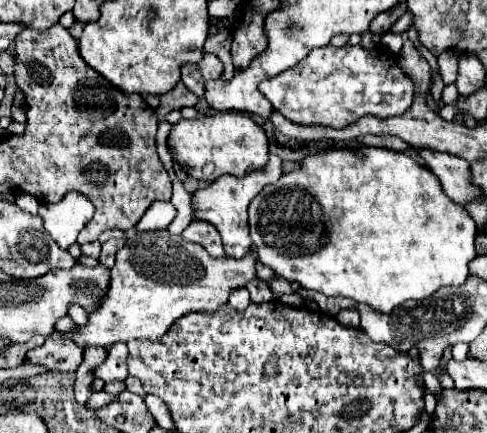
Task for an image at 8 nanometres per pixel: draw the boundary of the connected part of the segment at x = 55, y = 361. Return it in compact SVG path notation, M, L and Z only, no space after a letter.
M52 333L46 337L44 345L32 349L26 355L26 363L38 363L52 371L76 371L82 363L84 349L74 345L64 333Z

